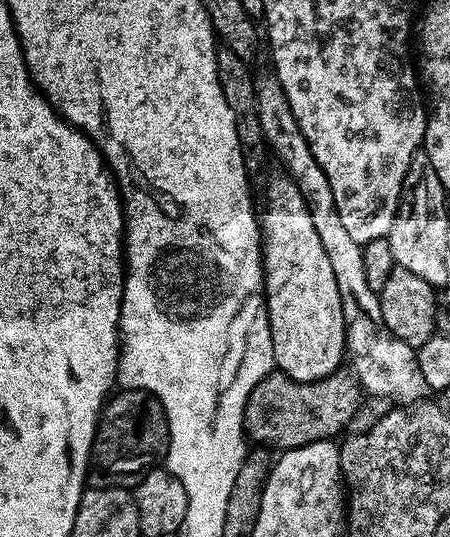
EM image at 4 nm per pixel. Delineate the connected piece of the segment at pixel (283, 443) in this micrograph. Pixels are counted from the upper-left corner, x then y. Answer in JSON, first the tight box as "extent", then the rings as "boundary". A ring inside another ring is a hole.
{"extent":[245,371,362,451],"boundary":[[[274,371],[257,384],[247,399],[245,432],[257,440],[258,446],[277,448],[277,451],[333,439],[357,416],[362,401],[361,383],[352,372],[338,371],[321,381],[296,381],[286,373]]]}

